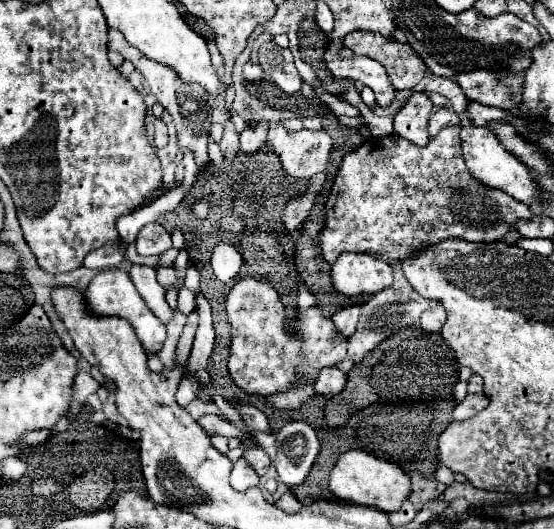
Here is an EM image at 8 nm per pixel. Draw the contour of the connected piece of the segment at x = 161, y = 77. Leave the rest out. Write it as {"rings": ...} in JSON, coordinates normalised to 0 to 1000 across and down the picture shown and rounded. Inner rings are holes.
{"rings":[[[197,55],[197,74],[193,85],[200,96],[218,100],[229,115],[236,115],[244,123],[247,134],[258,138],[258,146],[269,153],[273,176],[280,180],[280,187],[298,202],[298,210],[312,221],[312,236],[319,244],[319,274],[330,285],[348,285],[352,308],[359,316],[370,316],[377,308],[377,293],[374,293],[374,270],[377,270],[377,236],[381,225],[374,217],[381,195],[374,187],[374,176],[366,176],[366,168],[352,157],[330,157],[323,153],[323,146],[316,146],[316,138],[309,138],[309,130],[301,130],[298,123],[287,123],[273,112],[265,112],[258,100],[251,100],[251,93],[244,93],[240,85],[233,85],[222,70],[222,62],[215,62],[215,55]]]}

